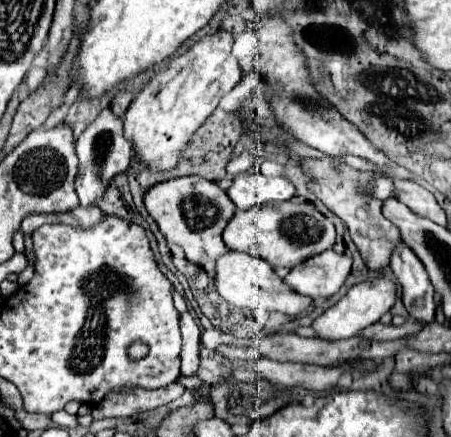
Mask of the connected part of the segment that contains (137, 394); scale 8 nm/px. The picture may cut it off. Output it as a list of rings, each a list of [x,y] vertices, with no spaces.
[[[172,382],[156,390],[132,390],[124,394],[114,394],[92,408],[92,418],[104,420],[110,416],[136,416],[140,412],[148,412],[176,400],[184,394],[184,390],[186,388],[182,382]]]

